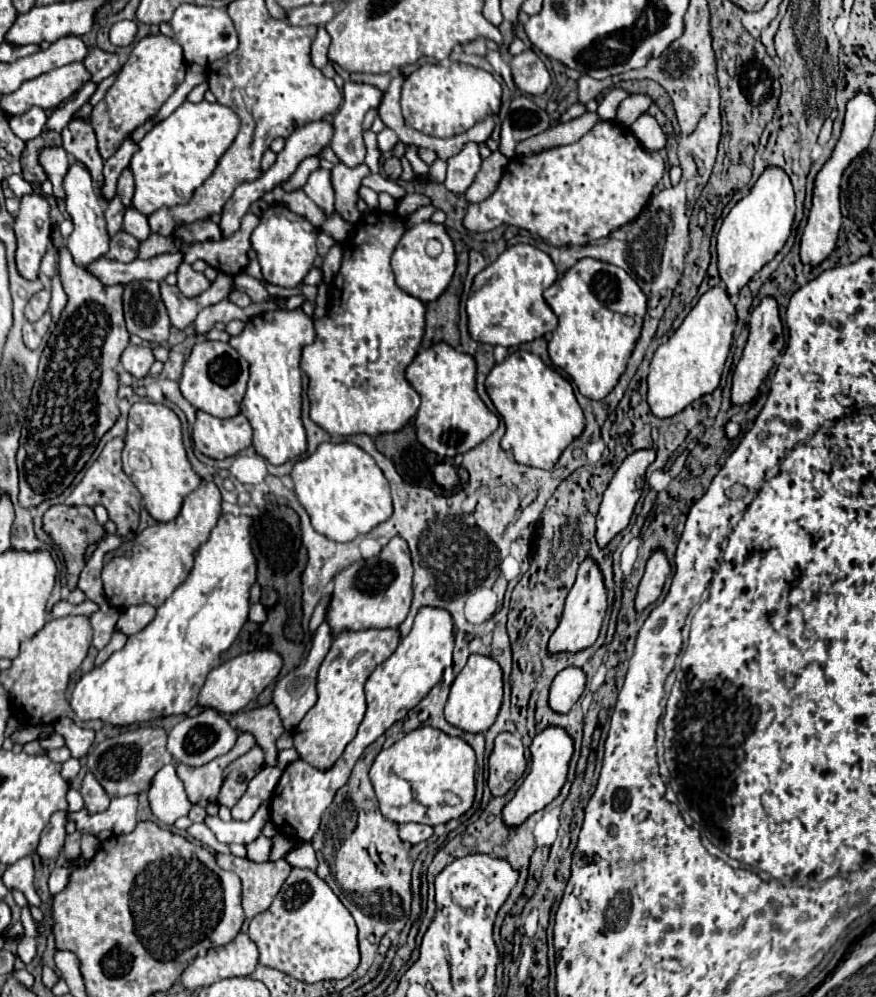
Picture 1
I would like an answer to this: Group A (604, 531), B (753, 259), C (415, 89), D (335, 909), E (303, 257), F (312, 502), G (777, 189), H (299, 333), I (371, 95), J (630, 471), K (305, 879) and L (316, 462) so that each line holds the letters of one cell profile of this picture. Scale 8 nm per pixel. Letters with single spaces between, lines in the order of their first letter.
A J
B G
C
D K
E
F L
H
I

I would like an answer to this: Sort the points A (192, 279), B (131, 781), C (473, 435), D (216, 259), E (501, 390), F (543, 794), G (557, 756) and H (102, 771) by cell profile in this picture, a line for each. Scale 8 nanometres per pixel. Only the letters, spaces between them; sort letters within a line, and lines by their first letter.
A
B H
C
D
E
F G

